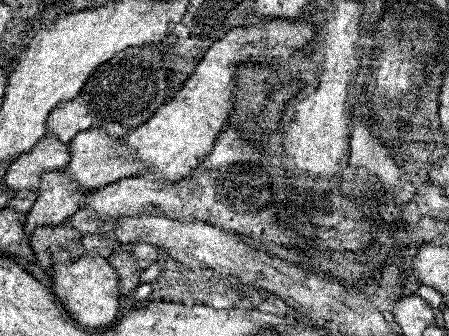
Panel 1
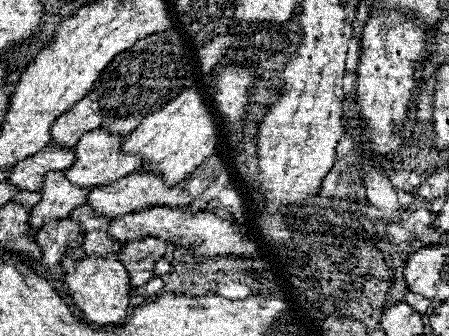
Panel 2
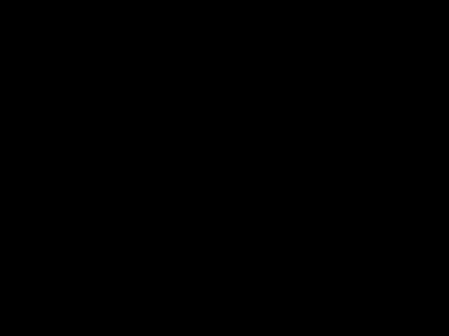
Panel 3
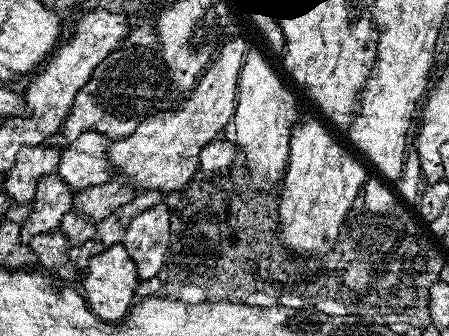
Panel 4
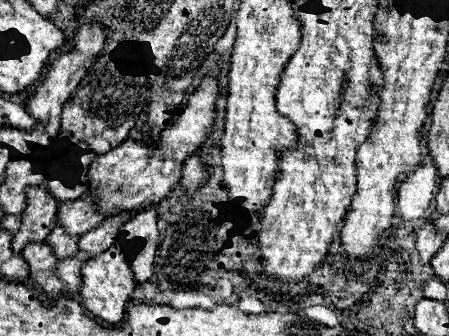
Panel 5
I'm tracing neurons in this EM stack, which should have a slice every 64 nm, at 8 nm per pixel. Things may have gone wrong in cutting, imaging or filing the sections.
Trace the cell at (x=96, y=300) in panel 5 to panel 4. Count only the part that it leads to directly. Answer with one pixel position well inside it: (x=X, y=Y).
(x=111, y=280)

